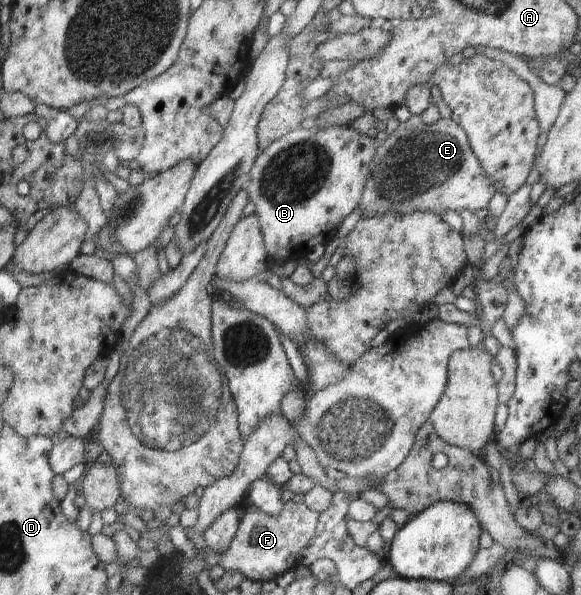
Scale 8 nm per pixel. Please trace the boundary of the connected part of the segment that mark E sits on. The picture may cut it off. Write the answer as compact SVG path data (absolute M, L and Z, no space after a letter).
M412 115L406 122L399 124L397 130L380 143L369 168L369 177L359 202L361 218L373 218L379 214L399 214L407 216L413 212L433 212L440 219L448 211L459 212L463 209L477 213L487 209L491 198L496 194L491 178L487 178L480 167L468 142L467 134L452 119L441 118L434 124L424 124L419 115Z

